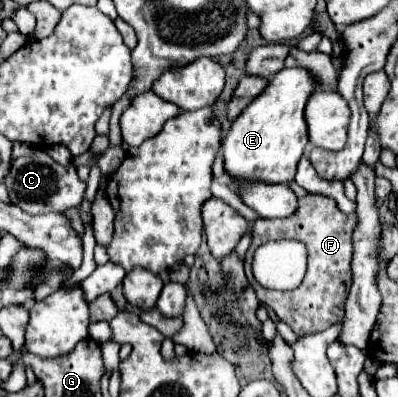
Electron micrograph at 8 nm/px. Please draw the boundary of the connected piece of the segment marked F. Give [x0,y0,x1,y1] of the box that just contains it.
[245,195,357,335]

